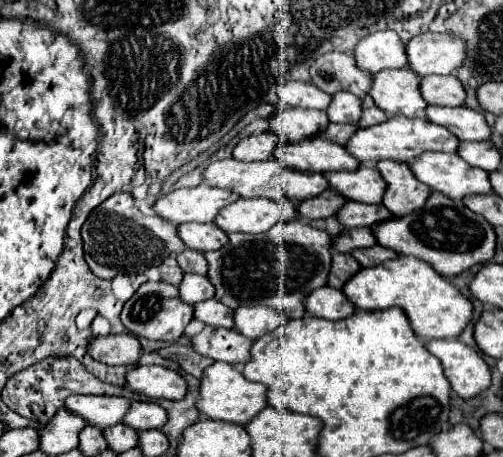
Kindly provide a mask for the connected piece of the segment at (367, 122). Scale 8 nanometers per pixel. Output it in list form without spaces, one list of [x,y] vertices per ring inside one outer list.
[[[366,97],[362,101],[362,119],[358,123],[358,127],[372,127],[372,125],[378,125],[378,123],[384,123],[388,117],[382,109],[376,109],[374,107],[374,101],[370,97]]]

